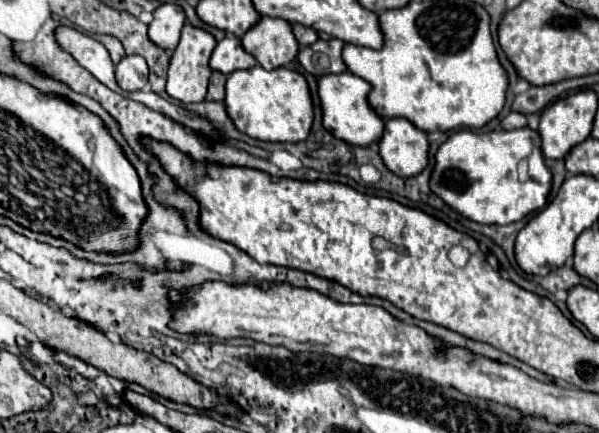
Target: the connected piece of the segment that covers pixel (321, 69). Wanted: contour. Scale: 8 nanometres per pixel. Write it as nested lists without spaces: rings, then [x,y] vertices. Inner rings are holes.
[[[338,38],[318,40],[306,48],[300,48],[298,60],[300,60],[302,68],[314,76],[346,72],[346,64],[342,60],[344,44],[346,42],[338,40]]]

